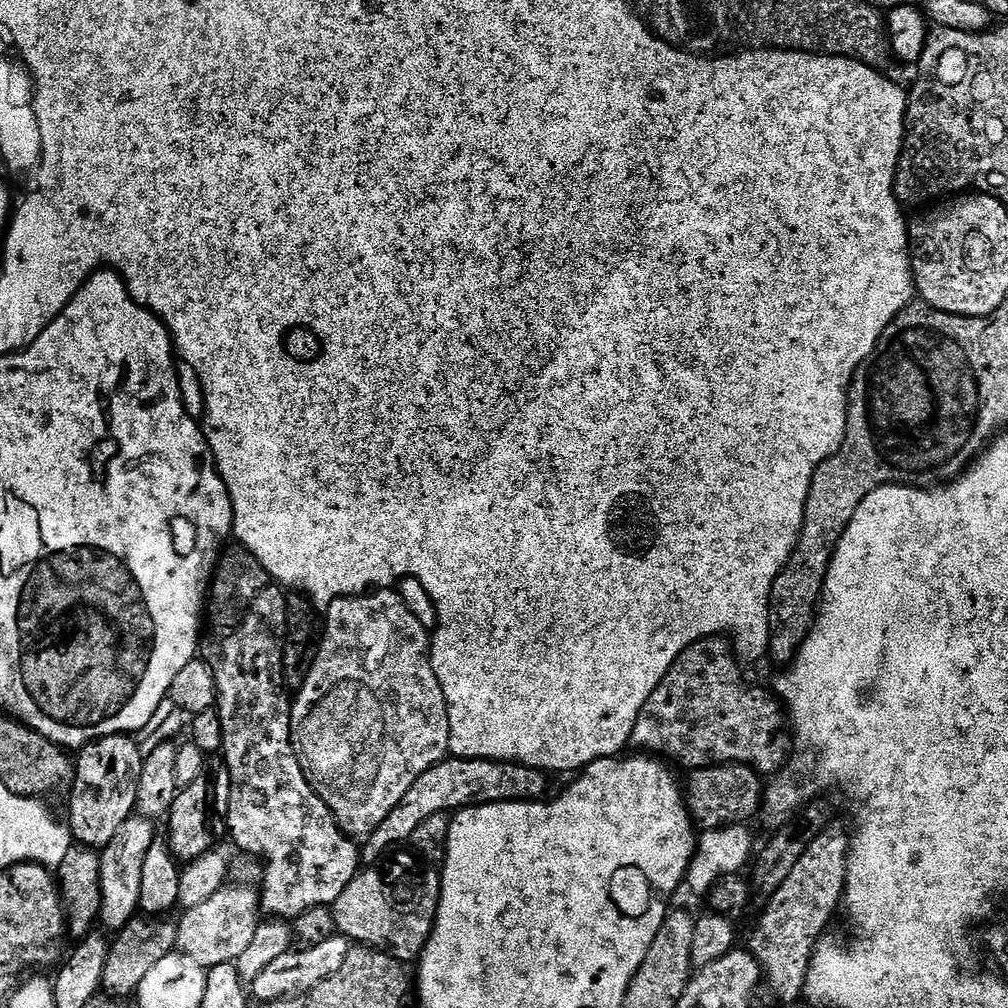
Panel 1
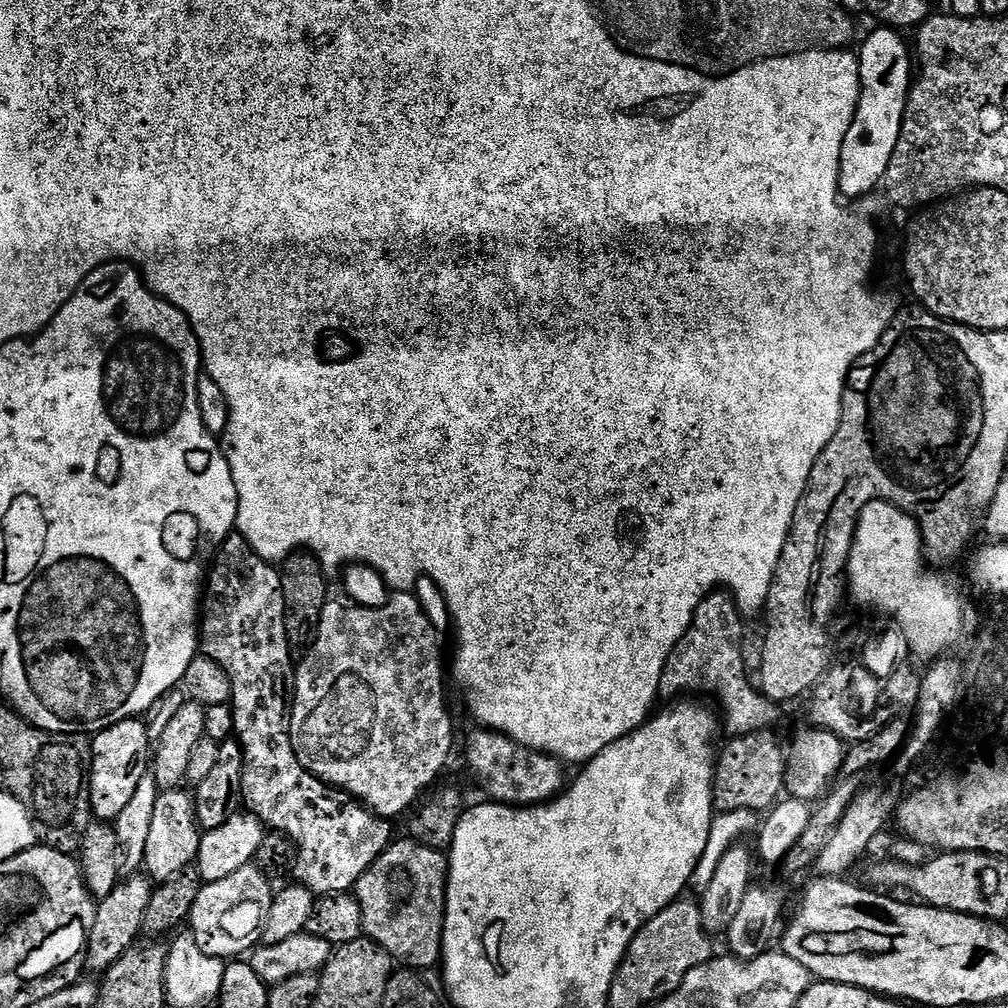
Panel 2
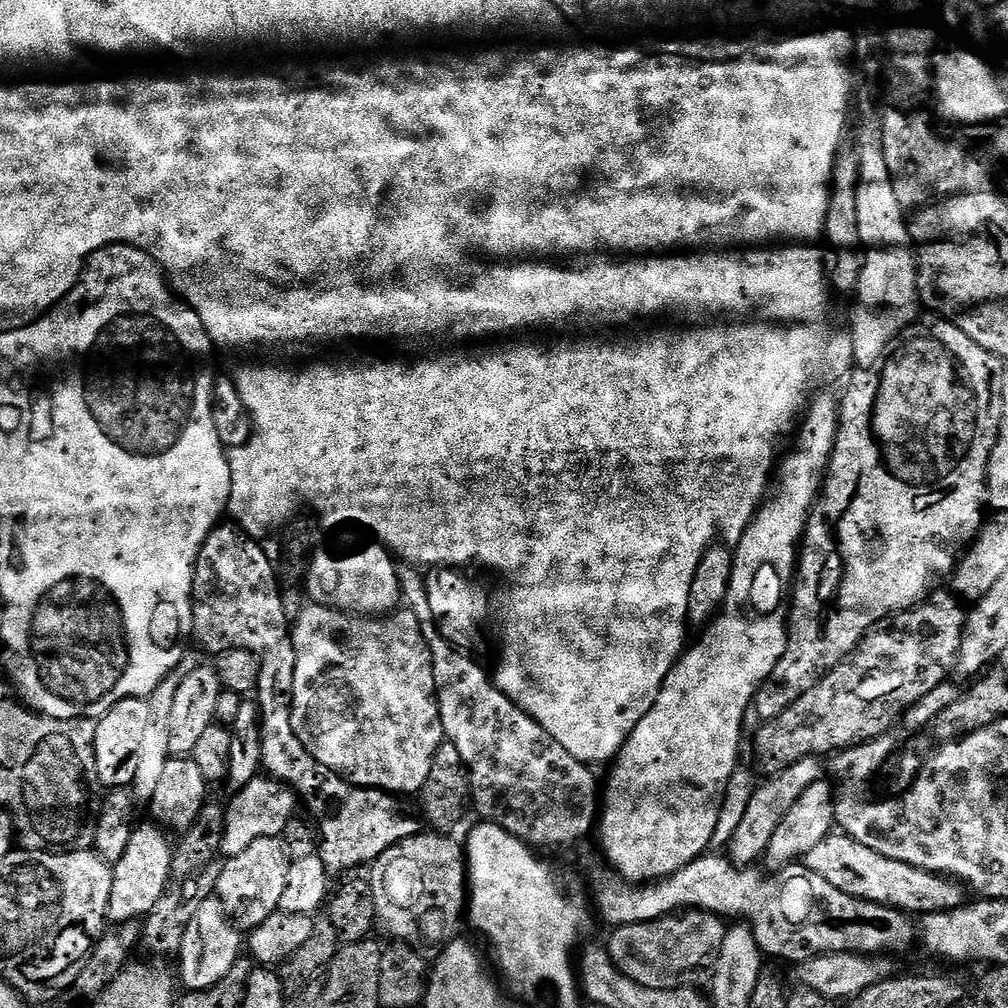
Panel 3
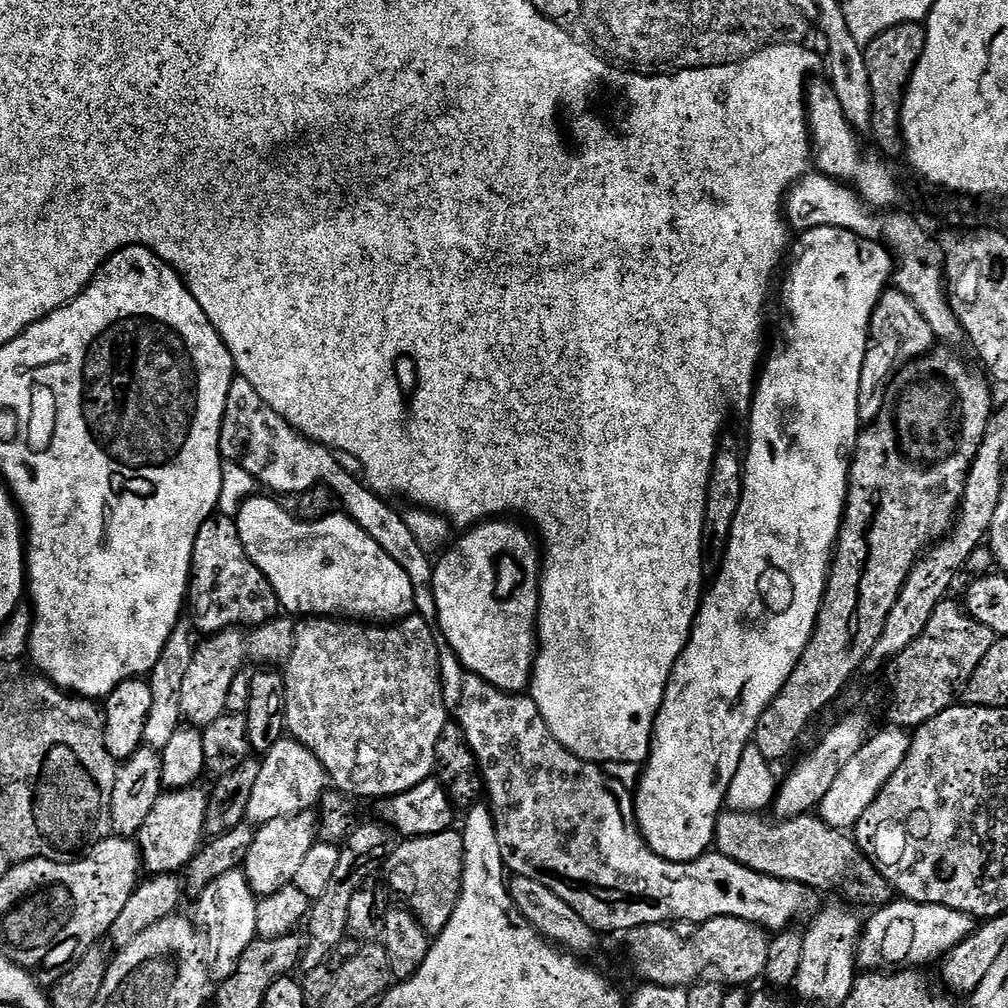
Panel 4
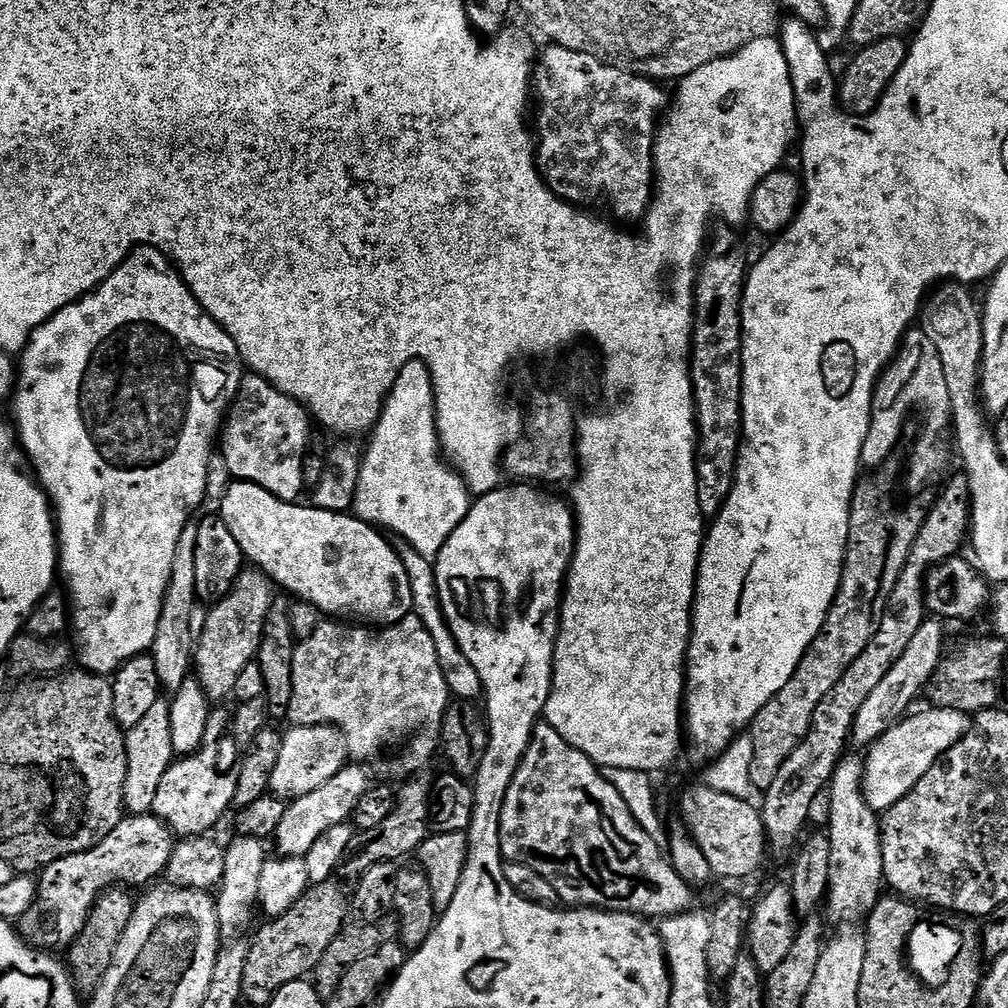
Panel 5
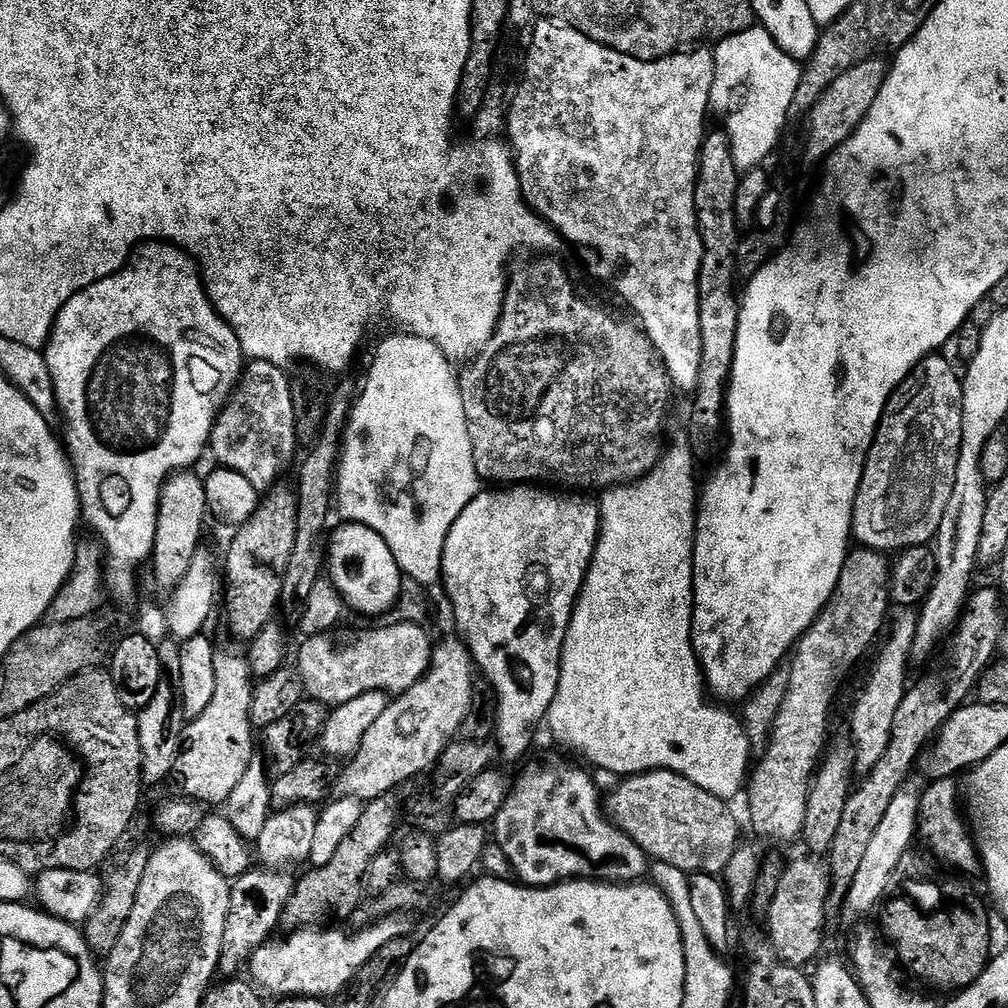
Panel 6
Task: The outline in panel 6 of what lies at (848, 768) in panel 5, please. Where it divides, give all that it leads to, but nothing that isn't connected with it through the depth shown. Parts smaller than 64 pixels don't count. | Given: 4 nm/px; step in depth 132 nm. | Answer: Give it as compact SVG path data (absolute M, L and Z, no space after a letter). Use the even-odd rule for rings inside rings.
M900 610L891 621L882 643L879 645L880 653L876 656L876 665L872 668L872 677L868 680L868 686L860 696L860 701L852 708L852 733L850 739L856 753L855 771L866 774L878 766L882 754L886 754L886 746L890 746L892 727L894 726L894 714L898 714L898 706L902 706L902 698L910 687L908 680L908 664L914 646L914 634L916 633L917 613L912 610Z

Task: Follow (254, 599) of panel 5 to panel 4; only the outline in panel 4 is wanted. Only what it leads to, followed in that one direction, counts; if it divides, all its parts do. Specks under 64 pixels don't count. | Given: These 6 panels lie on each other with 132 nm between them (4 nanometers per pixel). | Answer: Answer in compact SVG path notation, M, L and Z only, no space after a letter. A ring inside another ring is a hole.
M239 627L227 628L225 632L218 632L214 636L201 639L196 645L194 658L190 658L190 666L186 670L186 678L182 682L181 717L191 727L203 730L214 722L214 718L223 716L226 712L226 694L230 694L230 685L239 672L245 671L248 660L248 642L245 633Z

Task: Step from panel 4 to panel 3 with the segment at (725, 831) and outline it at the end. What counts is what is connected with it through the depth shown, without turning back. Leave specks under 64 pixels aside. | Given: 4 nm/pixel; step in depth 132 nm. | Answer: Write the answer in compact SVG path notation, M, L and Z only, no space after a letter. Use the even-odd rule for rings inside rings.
M833 834L818 842L814 850L803 856L802 864L809 872L818 874L818 878L826 878L834 890L842 890L842 894L881 904L883 908L896 908L905 914L953 912L966 903L965 889L955 879L906 866L904 862L894 862L894 858L886 858L882 853L862 846L862 842L847 834Z

